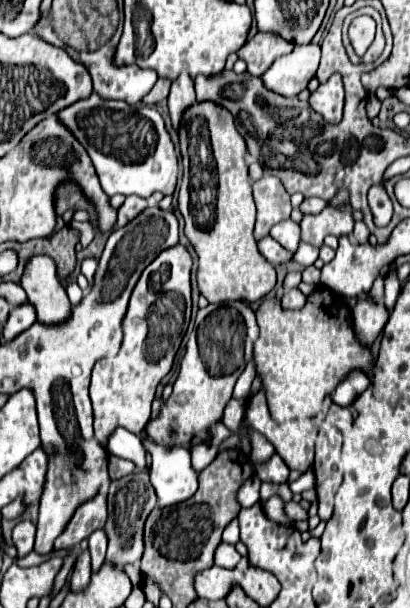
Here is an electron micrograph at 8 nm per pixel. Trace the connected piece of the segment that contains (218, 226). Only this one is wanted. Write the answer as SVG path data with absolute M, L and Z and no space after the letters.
M202 102L194 104L192 108L186 110L184 116L202 116L208 124L210 130L210 144L212 144L212 154L216 160L216 178L218 178L218 188L216 188L216 212L214 212L214 222L196 226L196 220L192 216L190 208L190 186L186 180L190 180L190 174L184 174L180 190L178 190L178 210L184 216L184 234L190 240L192 248L198 254L198 270L196 270L196 280L198 280L198 290L200 294L214 304L222 304L226 300L244 300L246 304L252 304L256 300L262 300L276 284L276 270L274 266L258 252L256 240L253 236L256 221L256 206L252 193L252 184L248 180L248 168L244 164L244 154L246 154L246 142L238 134L234 126L232 114L214 104L214 102Z

